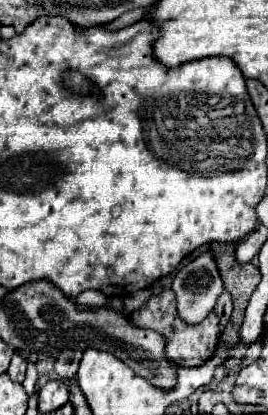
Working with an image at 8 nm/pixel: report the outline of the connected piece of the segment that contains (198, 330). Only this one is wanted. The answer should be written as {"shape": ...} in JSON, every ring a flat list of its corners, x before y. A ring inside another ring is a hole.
{"shape":[[164,290,156,296,150,296,144,306,140,306,136,312,130,314,130,322,132,322,132,326,148,328,148,330,162,334,166,340,164,356,168,362,172,362,176,366,202,366,206,360,210,360,214,356,216,346,218,346,218,334,220,334,218,316,214,312,210,312,208,318,204,318,200,324,186,324,182,318,178,318,172,290]]}

